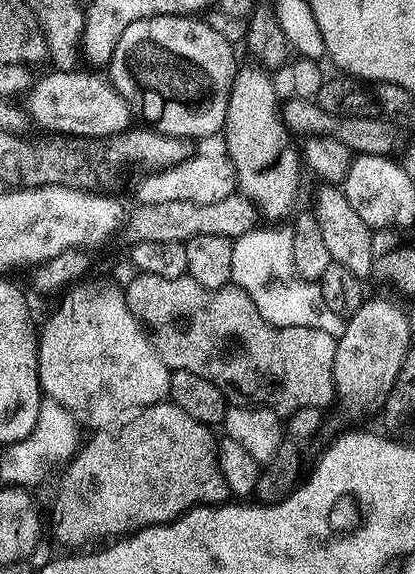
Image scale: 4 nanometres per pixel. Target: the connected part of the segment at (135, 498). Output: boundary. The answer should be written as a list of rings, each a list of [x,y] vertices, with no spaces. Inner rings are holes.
[[[170,400],[161,401],[156,406],[145,406],[142,410],[132,413],[126,420],[120,421],[114,428],[99,428],[92,434],[95,435],[88,442],[86,439],[75,451],[74,458],[66,463],[67,471],[64,472],[63,479],[59,482],[59,491],[55,494],[55,507],[51,510],[51,530],[55,533],[56,540],[63,546],[82,547],[79,546],[82,542],[87,542],[90,538],[97,537],[98,534],[127,536],[134,531],[144,530],[147,526],[161,526],[169,523],[197,506],[218,506],[226,503],[232,497],[231,489],[225,484],[225,476],[221,476],[219,447],[216,435],[211,435],[214,434],[212,427],[193,420],[193,416],[189,416],[189,412],[181,412],[181,408],[177,408],[175,403]]]

